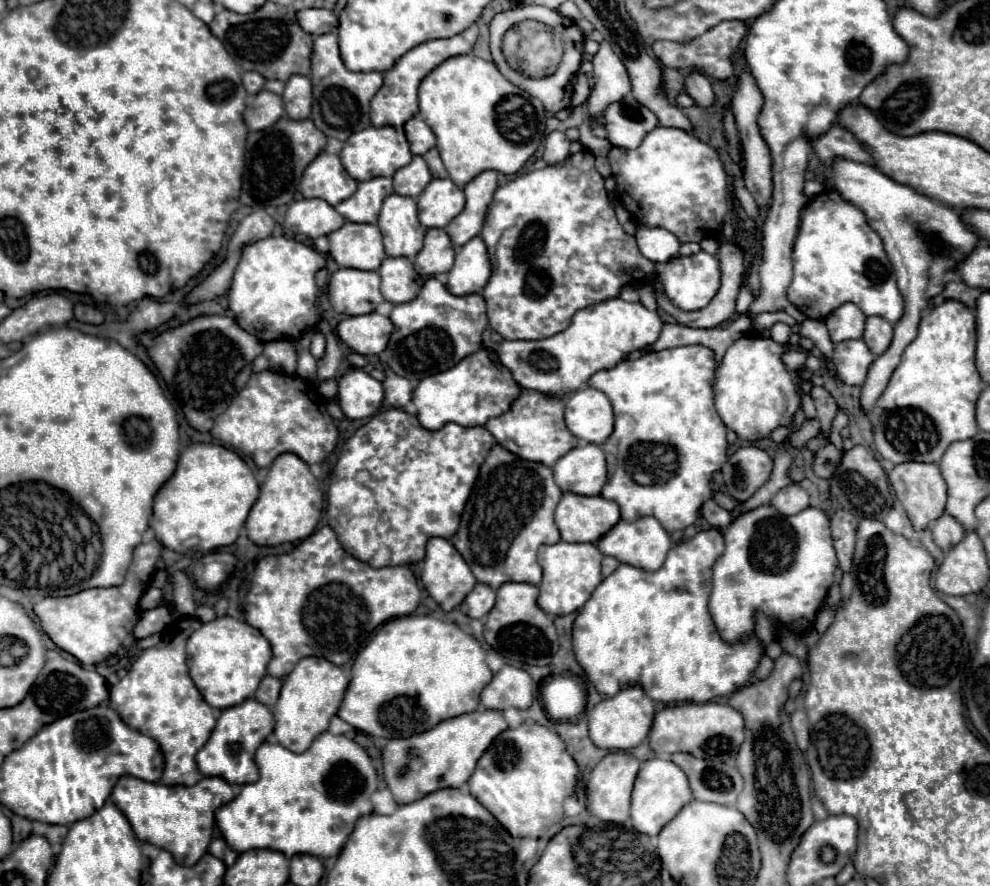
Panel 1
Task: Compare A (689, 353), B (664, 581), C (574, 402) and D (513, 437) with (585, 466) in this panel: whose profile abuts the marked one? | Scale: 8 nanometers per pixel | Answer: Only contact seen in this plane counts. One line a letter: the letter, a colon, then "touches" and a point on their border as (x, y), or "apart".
A: touches (604, 483)
B: apart
C: touches (592, 442)
D: touches (564, 455)

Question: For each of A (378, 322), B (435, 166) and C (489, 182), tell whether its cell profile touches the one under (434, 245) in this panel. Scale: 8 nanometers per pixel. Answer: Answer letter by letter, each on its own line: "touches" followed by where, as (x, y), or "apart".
A: apart
B: apart
C: touches (449, 238)

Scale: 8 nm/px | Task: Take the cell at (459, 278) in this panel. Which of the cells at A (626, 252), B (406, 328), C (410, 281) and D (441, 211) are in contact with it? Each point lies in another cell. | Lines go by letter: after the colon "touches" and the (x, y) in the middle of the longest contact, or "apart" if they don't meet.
A: touches (486, 249)
B: touches (458, 295)
C: apart
D: apart

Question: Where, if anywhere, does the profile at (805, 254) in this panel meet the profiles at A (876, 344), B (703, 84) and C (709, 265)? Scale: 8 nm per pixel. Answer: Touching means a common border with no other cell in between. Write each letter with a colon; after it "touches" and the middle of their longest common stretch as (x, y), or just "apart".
A: touches (882, 318)
B: apart
C: apart

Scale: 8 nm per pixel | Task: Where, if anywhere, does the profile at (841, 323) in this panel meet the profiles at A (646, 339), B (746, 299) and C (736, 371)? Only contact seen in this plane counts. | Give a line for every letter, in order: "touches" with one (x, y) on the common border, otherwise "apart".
A: apart
B: apart
C: apart

